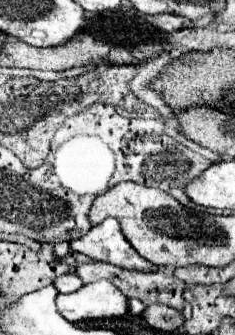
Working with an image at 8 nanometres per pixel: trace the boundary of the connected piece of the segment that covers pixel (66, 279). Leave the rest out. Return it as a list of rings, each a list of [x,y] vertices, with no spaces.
[[[62,274],[54,280],[54,286],[60,294],[68,294],[68,292],[76,292],[78,288],[82,288],[82,280],[76,274]]]

